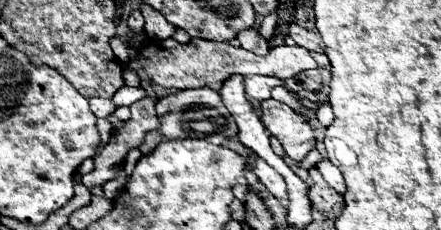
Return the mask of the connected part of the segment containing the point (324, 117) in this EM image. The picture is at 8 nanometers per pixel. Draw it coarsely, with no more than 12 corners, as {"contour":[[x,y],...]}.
{"contour":[[322,101],[318,113],[320,125],[328,127],[334,119],[332,105]]}

